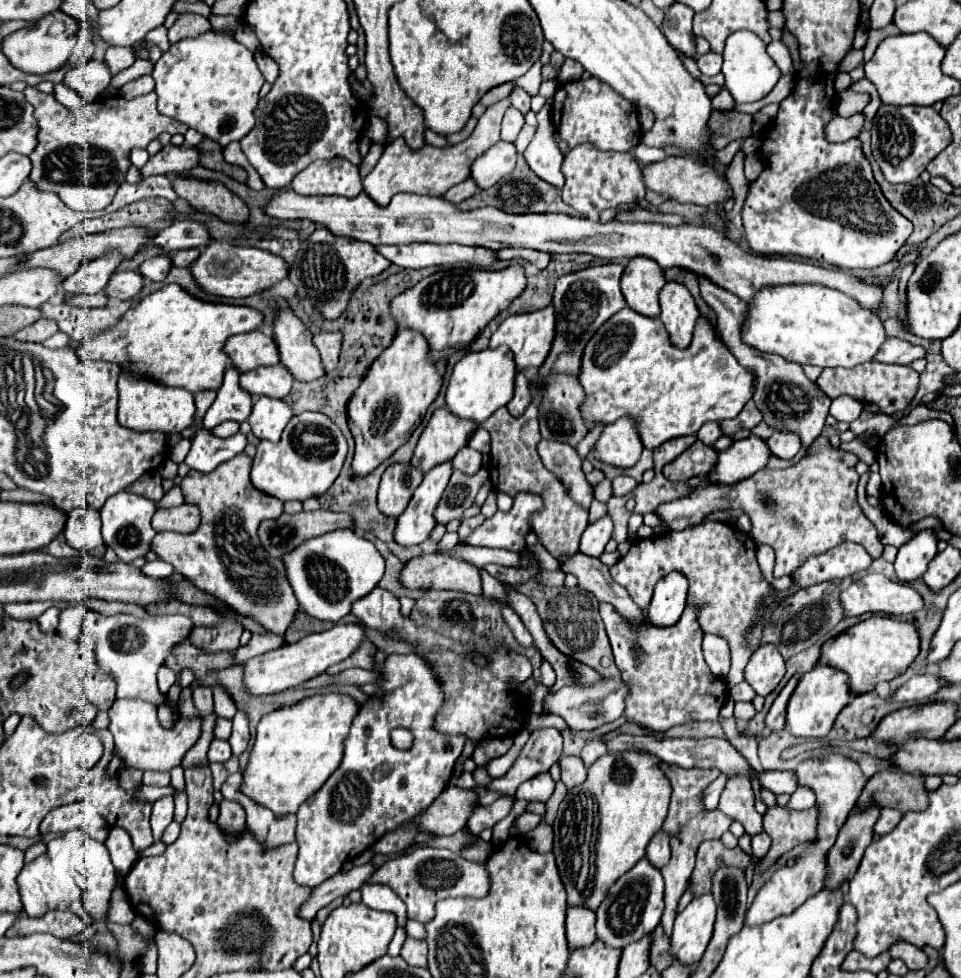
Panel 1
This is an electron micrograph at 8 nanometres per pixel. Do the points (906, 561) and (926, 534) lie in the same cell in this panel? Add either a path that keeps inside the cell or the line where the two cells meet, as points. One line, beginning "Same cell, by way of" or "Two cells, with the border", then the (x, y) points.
Same cell, by way of (903, 558)

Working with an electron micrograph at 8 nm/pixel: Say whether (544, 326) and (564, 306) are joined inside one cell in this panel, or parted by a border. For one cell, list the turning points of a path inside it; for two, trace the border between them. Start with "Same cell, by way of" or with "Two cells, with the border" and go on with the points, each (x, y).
Two cells, with the border (538, 370), (547, 358), (548, 352), (551, 350), (552, 340), (554, 339), (556, 317), (552, 304)

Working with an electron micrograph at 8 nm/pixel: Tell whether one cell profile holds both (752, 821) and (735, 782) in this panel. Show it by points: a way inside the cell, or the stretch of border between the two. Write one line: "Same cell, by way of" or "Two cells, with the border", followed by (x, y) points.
Same cell, by way of (748, 807)

